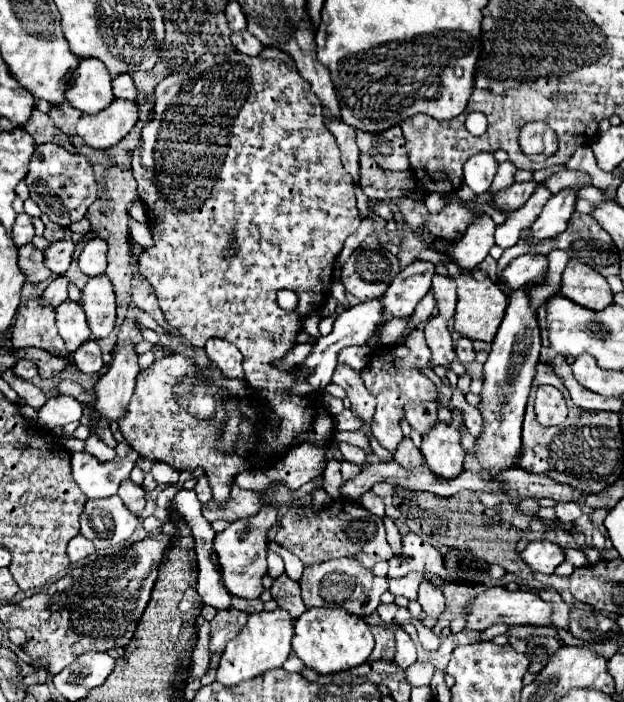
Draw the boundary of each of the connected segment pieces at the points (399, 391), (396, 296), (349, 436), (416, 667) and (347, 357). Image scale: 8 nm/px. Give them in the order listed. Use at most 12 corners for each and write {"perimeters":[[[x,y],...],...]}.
{"perimeters":[[[422,330],[380,346],[362,370],[378,406],[372,434],[394,452],[406,402],[432,402]],[[412,262],[380,296],[384,318],[370,344],[380,328],[392,318],[412,316],[430,290],[434,266]],[[338,432],[334,438],[372,452],[366,434]],[[416,662],[406,668],[412,686],[430,686],[434,666]],[[350,346],[338,360],[360,370],[372,358],[372,346]]]}

